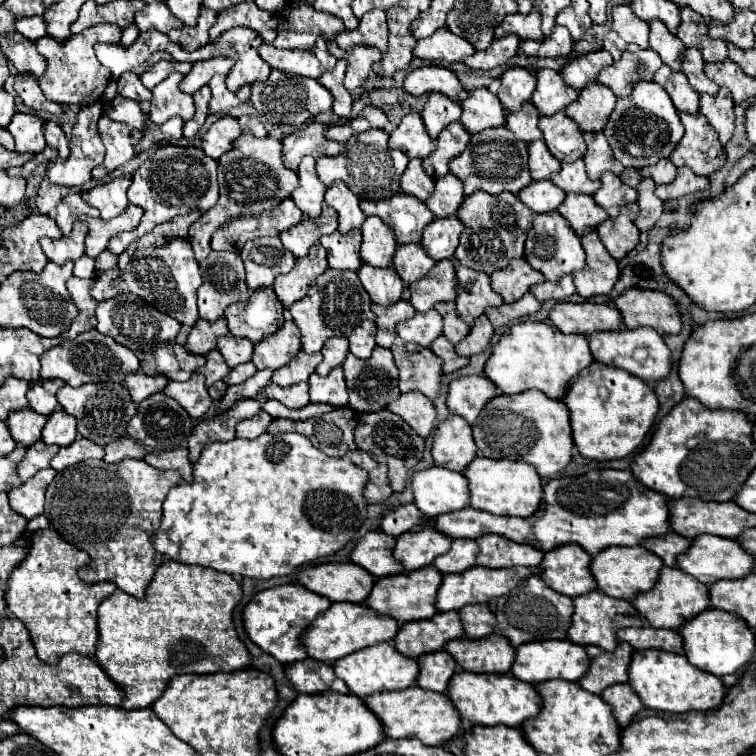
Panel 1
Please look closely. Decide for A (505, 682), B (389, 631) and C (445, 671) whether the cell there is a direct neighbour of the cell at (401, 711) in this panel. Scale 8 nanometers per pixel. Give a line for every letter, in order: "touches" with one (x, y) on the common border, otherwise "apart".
A: touches (453, 705)
B: apart
C: touches (429, 689)

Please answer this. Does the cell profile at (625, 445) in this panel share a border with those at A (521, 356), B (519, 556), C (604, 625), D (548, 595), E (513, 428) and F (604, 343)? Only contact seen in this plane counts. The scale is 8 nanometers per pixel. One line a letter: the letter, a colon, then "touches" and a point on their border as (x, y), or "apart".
A: touches (573, 377)
B: apart
C: apart
D: apart
E: touches (570, 423)
F: touches (625, 370)

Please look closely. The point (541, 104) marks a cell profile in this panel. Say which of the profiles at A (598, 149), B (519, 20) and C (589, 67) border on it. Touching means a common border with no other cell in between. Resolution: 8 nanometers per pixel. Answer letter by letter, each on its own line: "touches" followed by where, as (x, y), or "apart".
A: apart
B: apart
C: touches (567, 83)

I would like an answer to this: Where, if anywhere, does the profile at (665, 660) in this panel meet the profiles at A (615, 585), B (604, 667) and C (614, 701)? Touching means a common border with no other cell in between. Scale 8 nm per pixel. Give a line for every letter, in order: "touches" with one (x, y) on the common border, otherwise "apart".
A: apart
B: touches (628, 665)
C: touches (636, 694)

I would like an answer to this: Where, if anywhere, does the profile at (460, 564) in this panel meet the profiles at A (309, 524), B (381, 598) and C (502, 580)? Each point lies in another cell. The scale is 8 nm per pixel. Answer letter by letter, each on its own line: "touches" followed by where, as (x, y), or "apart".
A: apart
B: touches (437, 569)
C: touches (459, 572)

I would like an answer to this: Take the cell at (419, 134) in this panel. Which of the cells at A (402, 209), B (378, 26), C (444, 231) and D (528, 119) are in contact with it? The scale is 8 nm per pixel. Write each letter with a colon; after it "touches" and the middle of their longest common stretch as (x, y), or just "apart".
A: apart
B: apart
C: apart
D: apart

